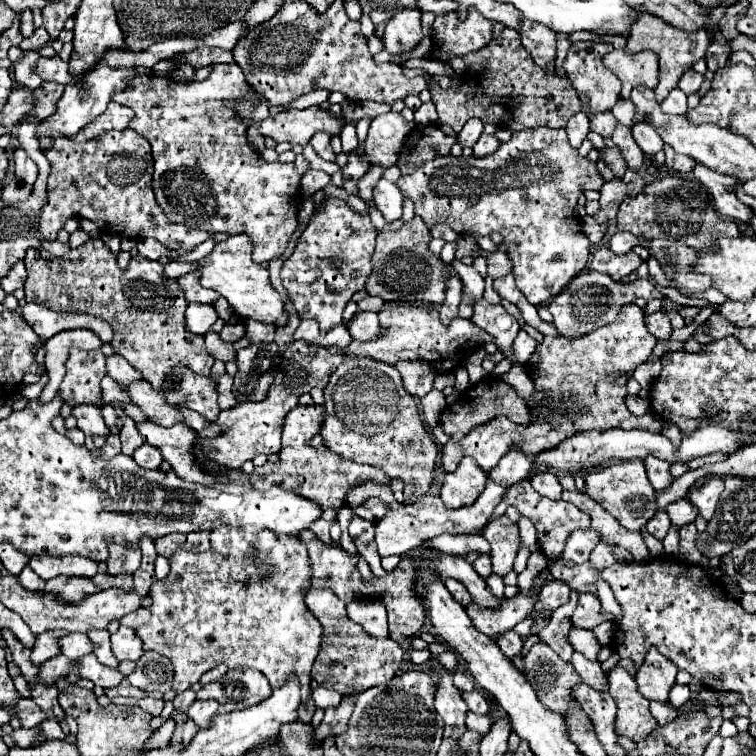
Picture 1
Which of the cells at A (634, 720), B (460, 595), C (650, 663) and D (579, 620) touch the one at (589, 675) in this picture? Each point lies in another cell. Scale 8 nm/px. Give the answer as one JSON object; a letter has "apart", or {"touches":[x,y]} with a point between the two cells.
{"A":{"touches":[607,682]},"B":"apart","C":"apart","D":"apart"}

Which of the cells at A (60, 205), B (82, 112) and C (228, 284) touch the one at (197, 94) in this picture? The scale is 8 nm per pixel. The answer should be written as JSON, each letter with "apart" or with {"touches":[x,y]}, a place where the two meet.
{"A":{"touches":[153,189]},"B":{"touches":[123,89]},"C":{"touches":[251,246]}}

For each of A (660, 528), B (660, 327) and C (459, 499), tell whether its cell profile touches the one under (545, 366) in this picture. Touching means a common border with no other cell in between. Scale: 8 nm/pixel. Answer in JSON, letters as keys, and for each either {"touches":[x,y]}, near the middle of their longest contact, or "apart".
{"A":"apart","B":{"touches":[648,330]},"C":{"touches":[473,460]}}

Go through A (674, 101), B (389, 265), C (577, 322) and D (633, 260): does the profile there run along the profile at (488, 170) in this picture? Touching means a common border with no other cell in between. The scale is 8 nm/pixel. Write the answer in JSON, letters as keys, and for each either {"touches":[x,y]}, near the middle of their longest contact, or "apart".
{"A":"apart","B":{"touches":[423,221]},"C":{"touches":[567,284]},"D":{"touches":[589,258]}}

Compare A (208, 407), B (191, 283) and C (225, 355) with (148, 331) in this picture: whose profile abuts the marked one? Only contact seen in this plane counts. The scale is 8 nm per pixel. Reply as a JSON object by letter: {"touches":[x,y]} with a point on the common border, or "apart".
{"A":{"touches":[190,369]},"B":{"touches":[181,289]},"C":{"touches":[206,349]}}

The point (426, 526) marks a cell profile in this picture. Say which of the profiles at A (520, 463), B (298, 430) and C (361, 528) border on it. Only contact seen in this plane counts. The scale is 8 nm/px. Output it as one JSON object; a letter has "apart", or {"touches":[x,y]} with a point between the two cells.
{"A":{"touches":[497,481]},"B":{"touches":[362,484]},"C":{"touches":[374,541]}}

